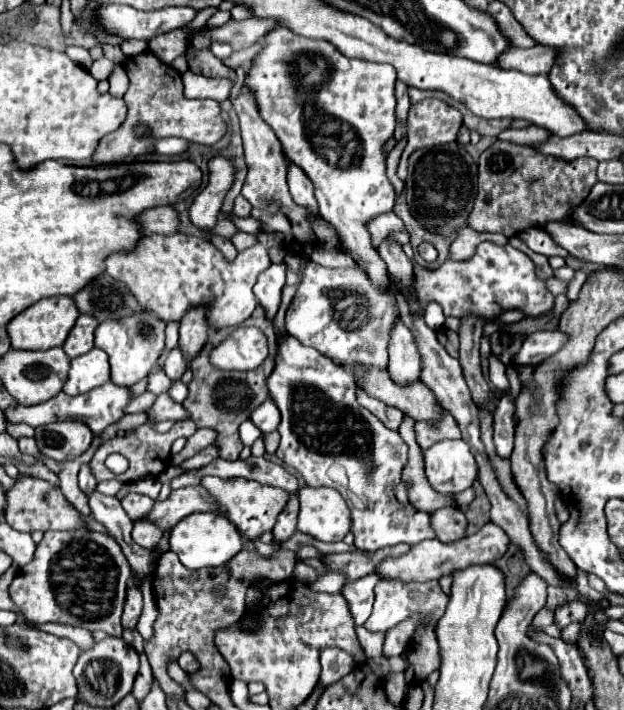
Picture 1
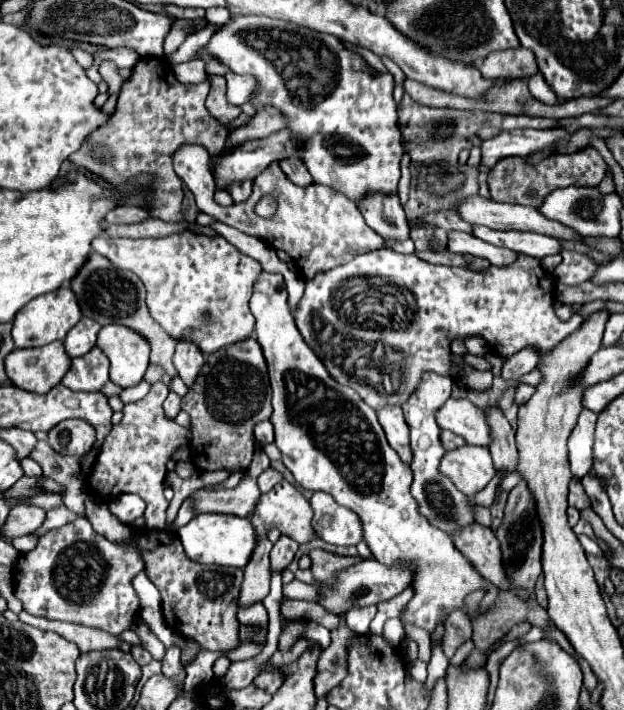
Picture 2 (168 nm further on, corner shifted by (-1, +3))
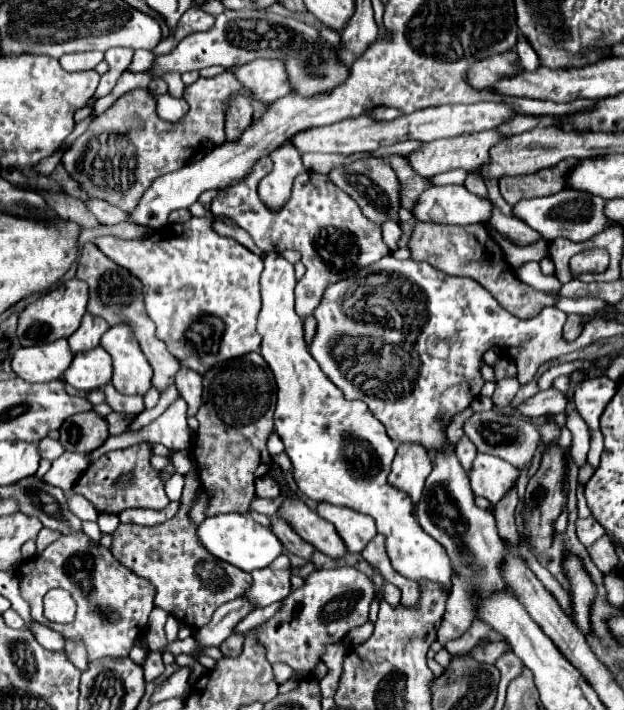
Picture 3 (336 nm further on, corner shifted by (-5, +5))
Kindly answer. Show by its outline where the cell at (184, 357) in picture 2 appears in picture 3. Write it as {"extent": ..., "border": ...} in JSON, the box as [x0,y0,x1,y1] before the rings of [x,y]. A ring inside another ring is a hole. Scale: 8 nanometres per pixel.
{"extent":[175,368,201,416],"border":[[[183,368],[177,372],[175,376],[175,384],[179,388],[179,396],[185,398],[187,406],[189,406],[189,416],[195,414],[199,402],[201,402],[201,374],[189,368]]]}

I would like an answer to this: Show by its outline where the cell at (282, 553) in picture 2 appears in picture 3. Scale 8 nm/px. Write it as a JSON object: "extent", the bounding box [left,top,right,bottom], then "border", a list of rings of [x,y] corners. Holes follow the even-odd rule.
{"extent":[245,554,291,608],"border":[[[281,554],[279,558],[275,558],[275,562],[269,564],[267,568],[251,572],[251,576],[253,576],[253,584],[245,592],[245,596],[251,602],[255,602],[259,608],[285,600],[291,592],[291,584],[289,584],[291,564],[287,554]]]}

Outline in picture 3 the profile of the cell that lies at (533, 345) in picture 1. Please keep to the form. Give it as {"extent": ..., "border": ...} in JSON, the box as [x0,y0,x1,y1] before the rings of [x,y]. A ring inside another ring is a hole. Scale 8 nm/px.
{"extent":[493,376,519,408],"border":[[[507,376],[507,378],[499,380],[499,382],[497,382],[497,390],[495,390],[495,394],[493,394],[495,408],[507,406],[507,404],[513,400],[513,396],[517,394],[517,390],[519,390],[519,380],[517,380],[515,376]]]}

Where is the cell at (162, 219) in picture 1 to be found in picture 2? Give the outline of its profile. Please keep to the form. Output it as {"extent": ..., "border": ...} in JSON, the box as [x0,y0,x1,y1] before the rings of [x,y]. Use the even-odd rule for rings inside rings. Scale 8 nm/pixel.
{"extent":[105,204,149,224],"border":[[[127,204],[117,206],[109,214],[105,214],[107,224],[137,224],[137,222],[143,222],[145,218],[149,218],[147,210],[139,206],[127,206]]]}

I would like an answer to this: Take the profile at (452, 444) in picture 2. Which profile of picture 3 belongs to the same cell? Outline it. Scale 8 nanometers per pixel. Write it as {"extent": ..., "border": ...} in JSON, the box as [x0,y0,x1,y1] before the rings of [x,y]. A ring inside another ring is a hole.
{"extent":[455,436,477,472],"border":[[[463,436],[463,438],[457,442],[457,446],[455,446],[455,452],[459,454],[459,460],[463,462],[463,468],[469,472],[469,468],[471,468],[471,462],[473,462],[473,458],[475,458],[475,454],[477,454],[477,450],[475,450],[475,444]]]}

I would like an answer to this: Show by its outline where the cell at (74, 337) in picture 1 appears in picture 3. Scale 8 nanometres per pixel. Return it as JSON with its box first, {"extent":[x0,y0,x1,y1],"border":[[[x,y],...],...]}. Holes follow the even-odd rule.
{"extent":[69,314,109,354],"border":[[[85,314],[79,330],[75,334],[71,334],[71,338],[69,338],[71,352],[77,354],[77,352],[85,352],[85,350],[99,346],[99,340],[107,332],[107,328],[109,328],[109,324],[103,322],[103,318],[95,318],[91,314]]]}

